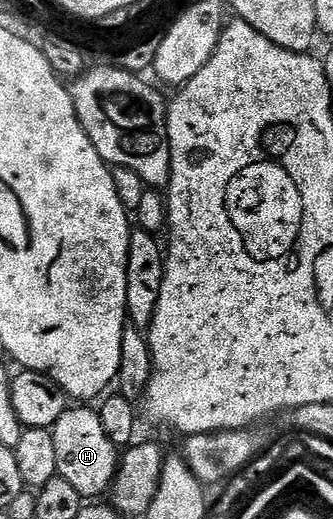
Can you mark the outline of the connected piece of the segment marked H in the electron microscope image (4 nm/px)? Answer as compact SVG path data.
M90 406L67 407L52 431L56 442L58 475L64 478L64 482L69 482L83 498L98 498L101 492L102 495L109 493L114 475L118 473L120 448L112 442L112 438L108 438L108 434L104 434L97 411Z

